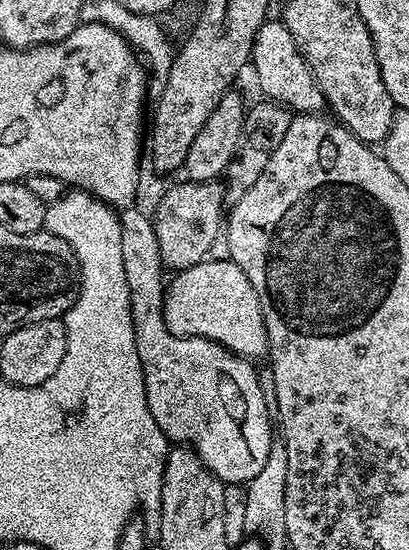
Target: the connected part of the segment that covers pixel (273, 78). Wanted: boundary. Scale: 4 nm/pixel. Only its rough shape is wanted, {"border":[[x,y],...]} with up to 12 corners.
{"border":[[281,20],[263,22],[251,64],[268,99],[303,114],[326,107]]}

